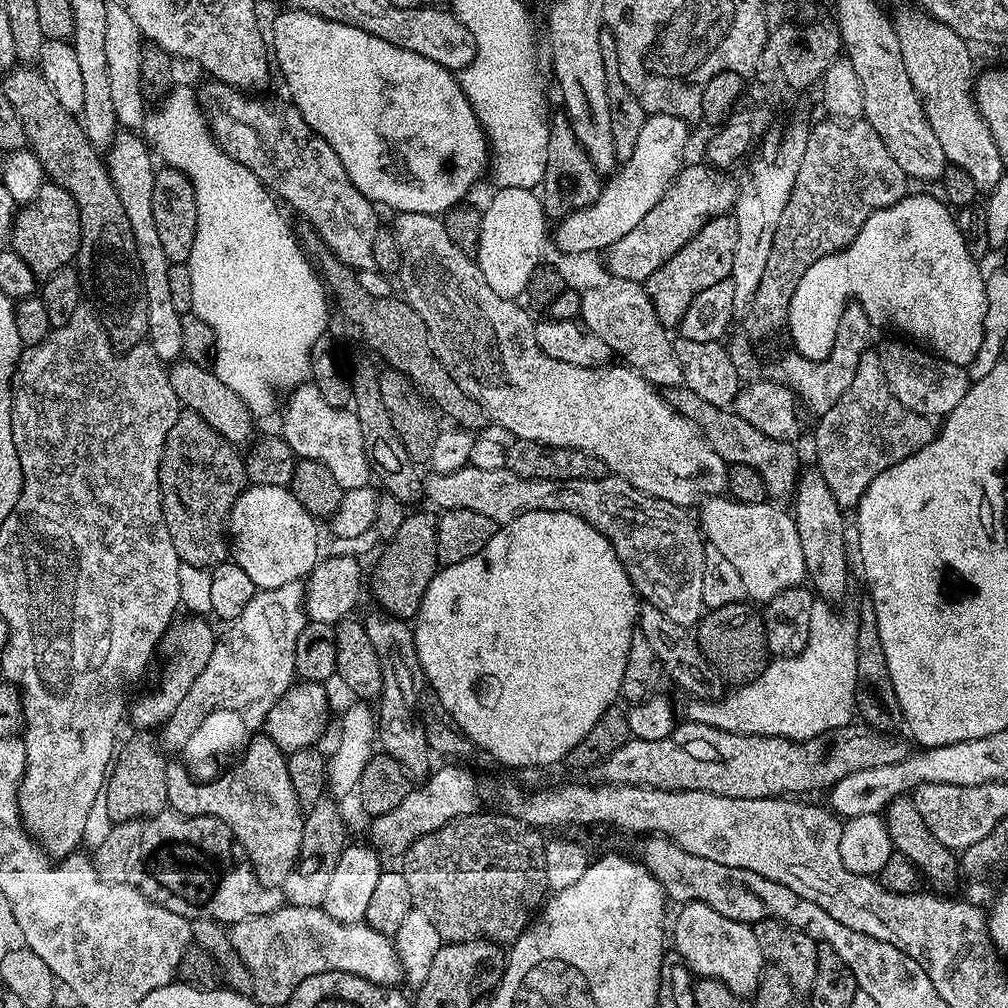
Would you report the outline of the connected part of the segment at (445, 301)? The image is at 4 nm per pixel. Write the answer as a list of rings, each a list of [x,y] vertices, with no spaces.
[[[402,212],[395,219],[390,227],[396,236],[398,250],[402,250],[399,291],[403,299],[418,310],[422,322],[426,322],[428,341],[438,362],[442,362],[450,378],[482,406],[493,425],[505,428],[509,437],[518,440],[586,450],[602,458],[609,473],[621,476],[654,498],[662,498],[685,510],[727,489],[728,465],[714,454],[714,446],[706,442],[694,422],[675,412],[667,399],[640,373],[627,366],[587,368],[550,358],[536,344],[536,324],[528,317],[529,309],[519,308],[515,299],[507,300],[490,290],[477,261],[450,240],[440,216]]]

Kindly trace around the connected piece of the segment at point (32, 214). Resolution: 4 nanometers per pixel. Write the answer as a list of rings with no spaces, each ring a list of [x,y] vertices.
[[[45,182],[40,187],[40,193],[15,213],[10,225],[11,236],[11,251],[19,254],[22,262],[34,270],[36,277],[47,278],[69,267],[75,261],[80,245],[80,215],[78,206],[74,206],[74,198],[70,198],[62,186]]]

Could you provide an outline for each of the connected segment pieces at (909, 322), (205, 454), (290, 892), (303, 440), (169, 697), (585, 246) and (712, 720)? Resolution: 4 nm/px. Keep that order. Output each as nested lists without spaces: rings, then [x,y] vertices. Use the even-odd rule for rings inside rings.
[[[915,194],[904,196],[898,202],[886,206],[874,214],[870,214],[870,218],[866,218],[862,230],[858,230],[858,234],[849,242],[847,248],[843,248],[840,252],[830,254],[826,258],[818,258],[818,262],[814,262],[806,270],[806,274],[800,276],[794,298],[790,298],[790,310],[788,311],[788,333],[792,335],[792,344],[808,360],[826,359],[831,354],[832,347],[834,346],[838,322],[842,318],[846,305],[849,301],[853,300],[860,305],[861,310],[865,312],[873,325],[880,326],[880,324],[889,324],[890,327],[897,328],[900,332],[905,332],[905,334],[900,334],[911,338],[917,345],[931,350],[935,355],[940,356],[944,360],[948,360],[951,364],[961,366],[971,365],[972,360],[978,354],[978,350],[984,341],[984,323],[986,322],[987,314],[986,276],[983,271],[980,273],[980,268],[976,264],[979,263],[966,250],[966,242],[962,238],[962,234],[956,225],[953,209],[943,199],[937,198],[935,200],[932,196],[915,196]]]
[[[181,411],[166,434],[160,459],[162,518],[181,564],[211,570],[229,559],[228,515],[249,483],[244,456],[236,452],[197,412]]]
[[[325,798],[318,802],[318,806],[304,812],[302,846],[298,850],[296,864],[290,870],[290,874],[286,874],[282,885],[284,899],[288,904],[303,908],[318,908],[324,903],[328,884],[335,868],[338,867],[338,858],[342,858],[350,840],[348,828],[344,825],[335,803],[337,804],[335,799]]]
[[[311,382],[296,384],[287,396],[279,431],[297,457],[322,462],[322,466],[334,474],[334,482],[342,490],[369,487],[374,473],[368,465],[368,455],[362,446],[362,430],[354,413],[348,408],[330,406]]]
[[[190,619],[194,620],[184,620],[181,624],[172,622],[168,625],[162,639],[162,652],[164,648],[165,654],[172,657],[169,658],[168,665],[165,666],[164,673],[160,676],[160,688],[138,697],[133,704],[131,701],[130,724],[132,720],[133,729],[156,730],[164,725],[170,718],[170,714],[174,714],[178,702],[182,702],[182,698],[186,698],[186,694],[190,690],[190,686],[194,686],[198,674],[202,674],[206,662],[210,662],[210,654],[214,650],[217,637],[214,632],[212,636],[211,626],[204,621],[207,619]]]
[[[670,114],[649,115],[642,126],[642,134],[638,134],[634,154],[630,154],[630,158],[607,177],[596,201],[570,213],[555,225],[556,248],[570,254],[598,254],[618,238],[630,234],[630,230],[638,226],[646,214],[657,206],[667,188],[679,175],[682,167],[680,155],[688,144],[688,128],[689,121],[679,120]]]
[[[815,601],[811,608],[810,618],[810,635],[807,639],[807,646],[803,653],[794,656],[775,657],[771,659],[764,668],[764,672],[759,675],[757,681],[752,681],[741,687],[742,698],[736,698],[732,702],[732,708],[716,708],[715,703],[712,702],[692,702],[692,705],[688,708],[687,719],[697,724],[709,724],[715,728],[721,728],[730,733],[742,733],[745,736],[778,736],[780,739],[787,739],[793,742],[799,742],[802,740],[812,740],[814,737],[818,737],[823,733],[832,732],[834,729],[844,728],[846,725],[853,723],[856,711],[856,684],[857,684],[857,624],[856,620],[846,618],[844,616],[838,616],[834,614],[829,608],[831,608],[825,601]]]

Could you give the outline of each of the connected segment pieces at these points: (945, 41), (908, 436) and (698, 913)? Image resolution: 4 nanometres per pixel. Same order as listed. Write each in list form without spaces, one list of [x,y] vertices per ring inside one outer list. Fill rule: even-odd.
[[[916,6],[902,9],[897,16],[895,14],[894,25],[906,73],[942,146],[947,163],[953,168],[966,170],[974,181],[977,193],[989,194],[1005,176],[1006,166],[982,114],[976,109],[973,49],[969,41]]]
[[[872,350],[862,354],[858,370],[850,386],[846,386],[846,394],[842,394],[815,423],[815,467],[822,478],[826,478],[826,486],[830,486],[830,494],[834,494],[834,502],[838,502],[841,510],[855,509],[870,482],[874,482],[882,470],[929,444],[938,431],[929,417],[919,416],[902,406],[884,381],[879,355]]]
[[[690,900],[679,905],[676,925],[671,925],[670,940],[674,950],[696,978],[718,980],[734,994],[750,998],[760,985],[761,974],[766,967],[762,948],[758,943],[755,927],[751,923],[734,921],[710,908]]]

